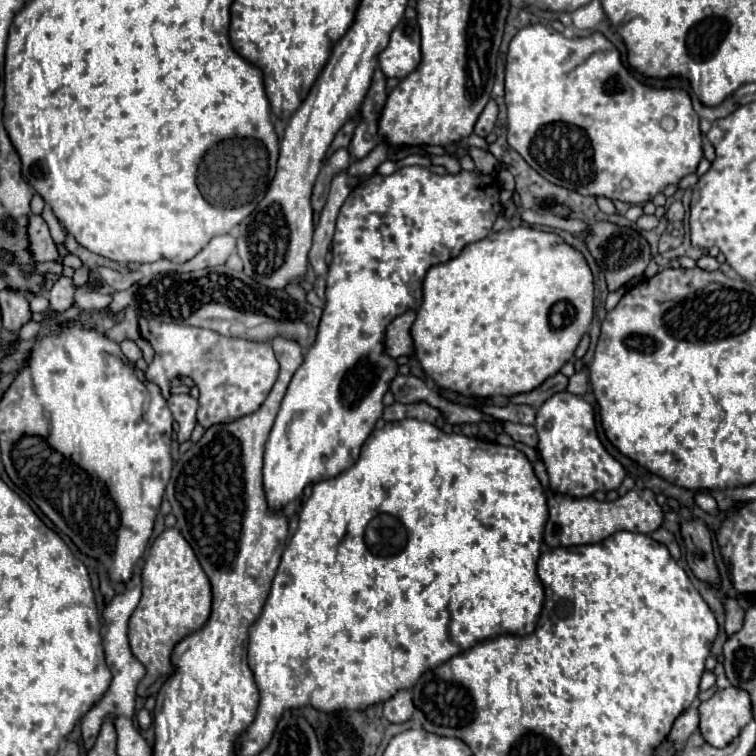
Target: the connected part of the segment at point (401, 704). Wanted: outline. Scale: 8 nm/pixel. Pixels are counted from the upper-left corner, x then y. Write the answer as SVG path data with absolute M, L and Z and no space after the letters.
M398 690L390 700L384 702L384 716L390 720L390 722L406 722L410 720L414 712L414 704L412 704L412 698L410 698L410 690Z

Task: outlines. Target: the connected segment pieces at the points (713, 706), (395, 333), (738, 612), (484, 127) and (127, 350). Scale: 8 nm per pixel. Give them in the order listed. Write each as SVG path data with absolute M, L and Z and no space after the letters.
M732 686L718 690L710 700L702 702L698 710L700 732L714 748L728 746L752 720L750 694Z
M410 310L410 312L398 316L398 318L388 326L388 330L386 330L386 352L388 352L392 358L410 354L410 352L414 350L412 336L410 336L410 328L412 328L414 318L416 318L416 312Z
M726 598L724 608L726 608L726 626L724 628L726 628L726 634L732 636L744 624L744 608L734 598Z
M490 98L490 102L486 104L486 108L484 108L484 112L480 114L480 118L478 118L478 122L476 122L476 126L474 126L474 132L478 134L478 136L482 136L482 138L486 138L490 132L492 132L492 128L494 128L494 122L496 122L496 116L498 116L498 106L496 106L496 102Z
M124 340L120 346L122 346L124 356L126 356L130 362L136 362L138 358L142 358L142 350L140 350L132 340Z

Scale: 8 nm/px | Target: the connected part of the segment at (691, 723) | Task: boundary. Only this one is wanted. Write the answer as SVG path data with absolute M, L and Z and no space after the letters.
M690 706L688 710L684 710L684 712L676 718L676 722L674 722L674 726L672 726L670 734L668 734L668 740L680 750L682 744L688 740L688 736L690 736L696 728L698 728L698 710L696 710L696 706Z

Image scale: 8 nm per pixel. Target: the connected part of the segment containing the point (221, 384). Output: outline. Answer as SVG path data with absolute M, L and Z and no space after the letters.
M140 318L140 334L144 340L148 340L154 348L154 360L146 370L146 378L160 386L165 399L171 396L170 380L177 376L192 376L194 384L200 390L200 408L198 408L198 422L208 428L218 422L230 422L244 414L250 414L260 408L260 404L266 400L268 392L272 390L276 378L278 378L278 362L274 358L270 342L252 342L242 338L228 338L208 328L194 328L188 324L162 324L158 320L146 320Z

